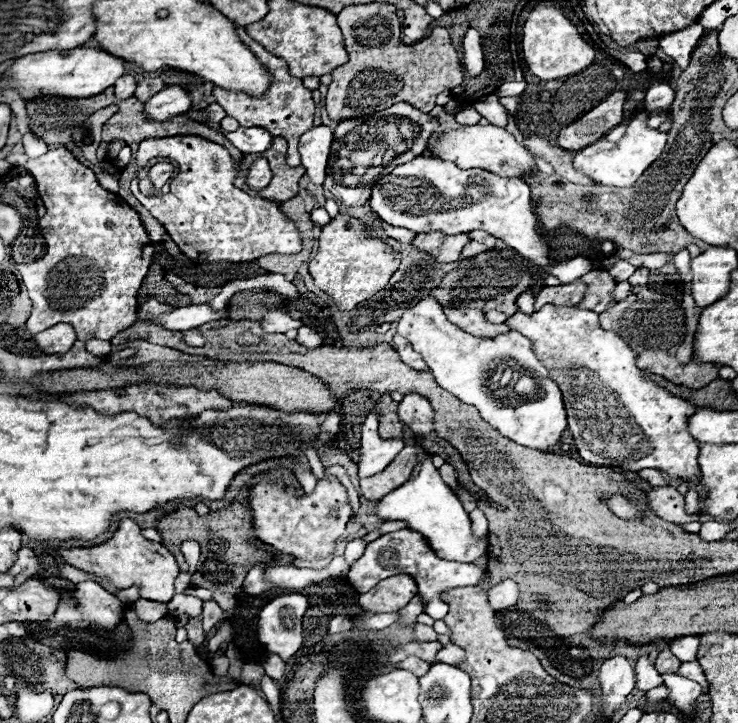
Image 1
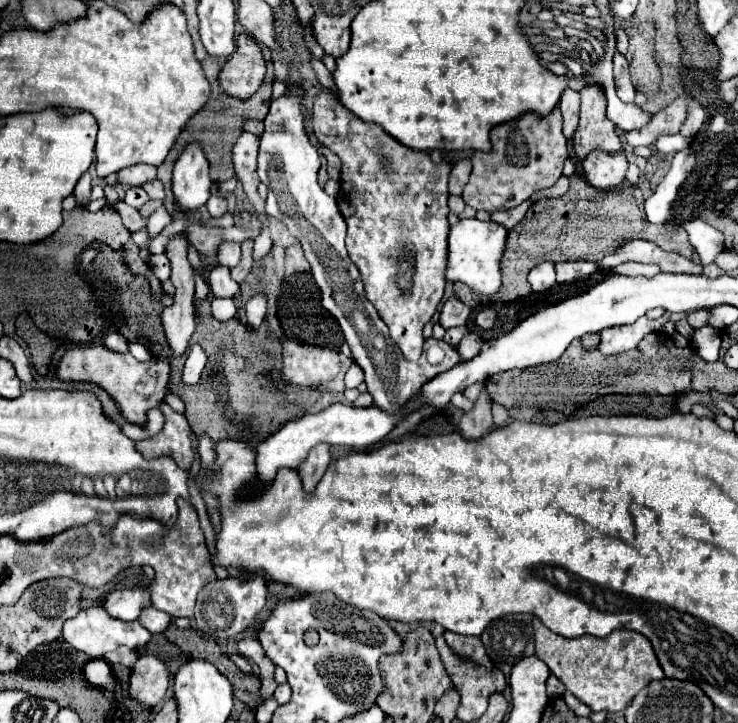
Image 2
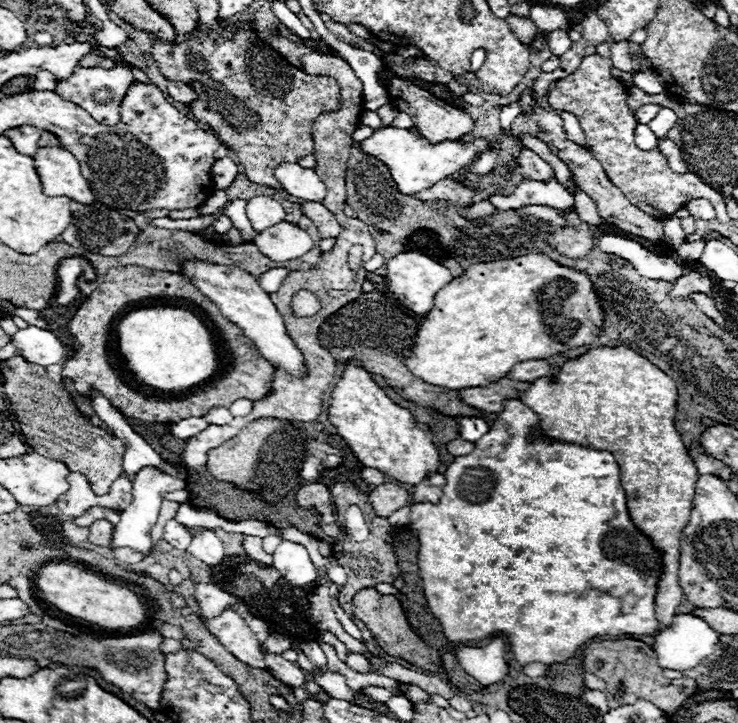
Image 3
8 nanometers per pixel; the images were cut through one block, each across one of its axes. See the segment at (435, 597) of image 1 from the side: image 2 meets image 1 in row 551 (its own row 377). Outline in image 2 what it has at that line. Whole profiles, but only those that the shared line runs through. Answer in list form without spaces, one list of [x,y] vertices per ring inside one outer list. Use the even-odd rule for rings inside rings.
[[[288,90],[282,98],[272,102],[270,112],[264,118],[264,134],[260,136],[258,150],[258,176],[270,188],[270,196],[266,198],[266,216],[286,224],[290,234],[302,244],[306,260],[312,266],[312,276],[322,292],[322,306],[338,320],[354,362],[364,370],[366,386],[374,396],[374,404],[396,414],[408,398],[420,392],[424,382],[456,366],[460,356],[456,348],[444,340],[426,338],[422,356],[416,362],[406,360],[392,342],[384,320],[376,314],[376,308],[364,298],[360,272],[348,258],[344,246],[346,222],[338,210],[336,198],[328,196],[316,180],[320,156],[306,136],[300,98],[302,90]]]

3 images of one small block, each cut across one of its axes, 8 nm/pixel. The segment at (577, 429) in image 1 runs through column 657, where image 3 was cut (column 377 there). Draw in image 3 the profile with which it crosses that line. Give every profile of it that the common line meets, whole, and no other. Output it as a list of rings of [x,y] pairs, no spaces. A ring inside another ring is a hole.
[[[350,360],[344,366],[330,396],[328,422],[336,426],[338,434],[346,440],[362,466],[382,470],[398,482],[414,486],[422,482],[428,472],[436,472],[440,464],[440,454],[432,442],[434,436],[430,428],[418,424],[410,410],[392,402],[360,360]]]

